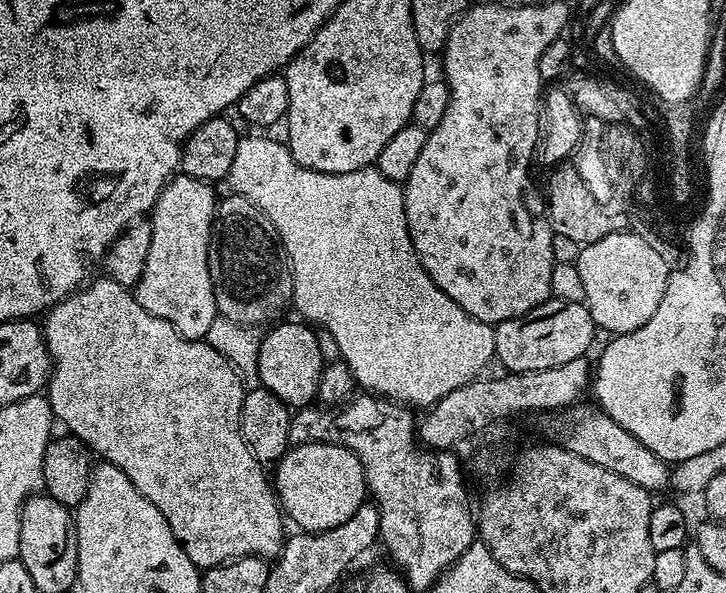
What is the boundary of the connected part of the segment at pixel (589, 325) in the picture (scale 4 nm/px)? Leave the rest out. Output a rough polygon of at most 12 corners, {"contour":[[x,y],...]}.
{"contour":[[549,298],[495,325],[510,372],[550,370],[598,335],[587,304]]}

